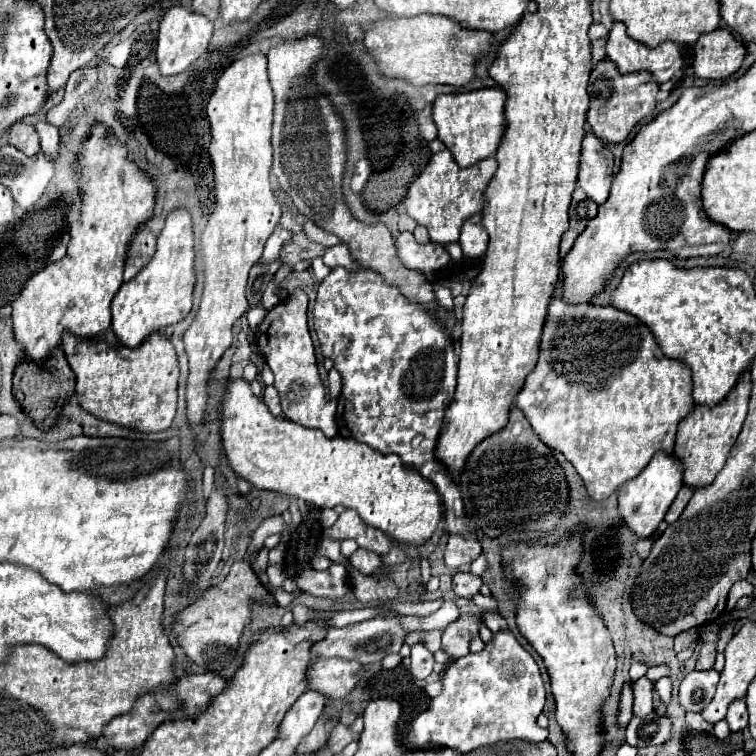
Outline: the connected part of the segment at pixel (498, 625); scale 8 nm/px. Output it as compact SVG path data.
M484 613L484 625L492 631L492 633L498 633L502 629L508 629L506 621L498 615L498 613Z

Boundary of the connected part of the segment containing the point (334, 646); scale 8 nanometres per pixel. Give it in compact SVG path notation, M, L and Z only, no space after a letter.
M376 617L376 619L368 619L362 623L354 623L354 625L346 625L346 627L328 627L324 639L316 641L310 649L314 661L316 659L346 659L346 661L358 661L362 665L368 663L380 663L382 657L390 655L390 653L398 653L400 647L404 645L404 629L400 627L398 621L394 619L386 619L386 617Z

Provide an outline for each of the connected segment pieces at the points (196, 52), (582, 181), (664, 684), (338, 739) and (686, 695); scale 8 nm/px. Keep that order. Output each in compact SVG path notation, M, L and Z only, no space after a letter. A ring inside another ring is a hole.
M170 7L160 21L158 31L158 45L156 45L156 61L162 75L178 75L186 71L208 47L208 41L212 37L212 23L194 11L188 11L184 7Z
M586 133L582 141L582 163L578 173L578 187L586 191L586 195L596 203L602 205L610 195L614 175L614 155L608 147L604 147L594 133Z
M663 677L657 681L657 692L661 702L667 706L672 695L672 683L669 677Z
M358 713L354 724L350 727L337 725L332 730L327 745L333 754L341 752L346 745L360 738L363 730L363 714Z
M716 669L710 671L690 671L686 673L680 685L680 703L686 711L702 711L712 701L720 673Z

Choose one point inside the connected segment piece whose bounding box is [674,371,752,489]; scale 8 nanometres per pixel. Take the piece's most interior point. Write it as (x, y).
(705, 436)

